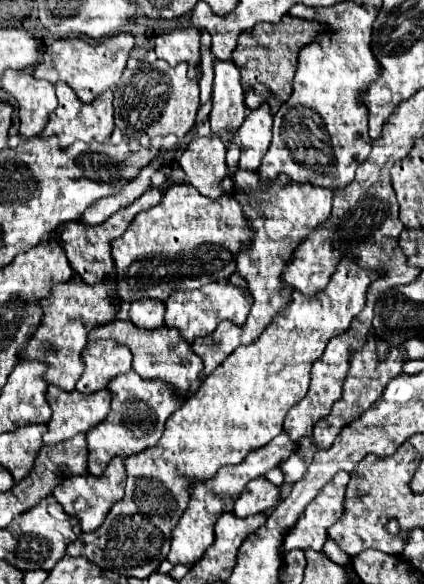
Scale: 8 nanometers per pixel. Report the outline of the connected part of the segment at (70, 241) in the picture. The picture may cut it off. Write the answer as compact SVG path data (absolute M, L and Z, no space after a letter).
M156 189L144 193L138 201L134 201L132 205L116 211L106 223L97 225L94 227L82 227L78 225L78 221L71 221L63 223L59 226L59 237L57 237L57 229L53 236L61 243L66 256L72 263L72 269L82 277L82 281L86 281L88 285L94 285L94 281L102 281L102 277L114 277L114 261L112 261L112 255L110 255L110 241L116 239L116 237L122 237L122 233L126 231L126 227L130 225L130 221L136 217L138 211L146 211L146 209L152 209L154 205L158 205L160 201L160 193Z

